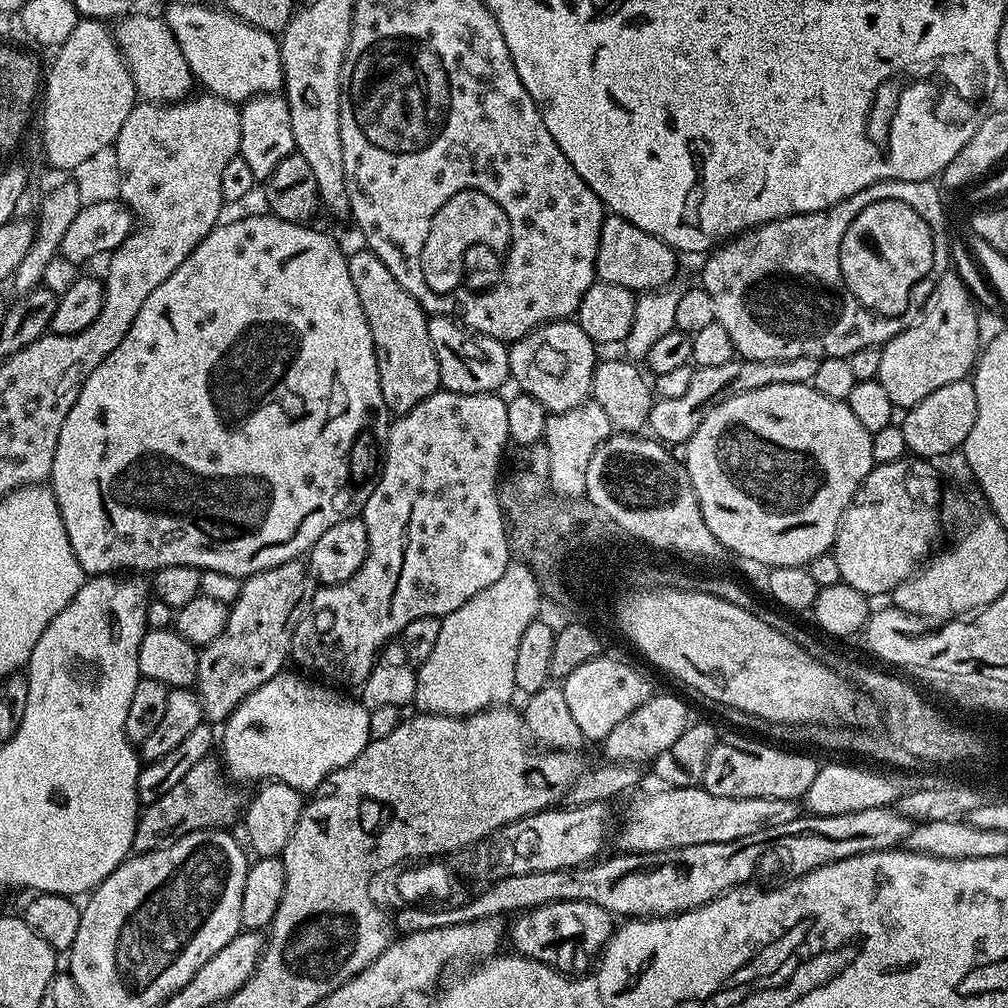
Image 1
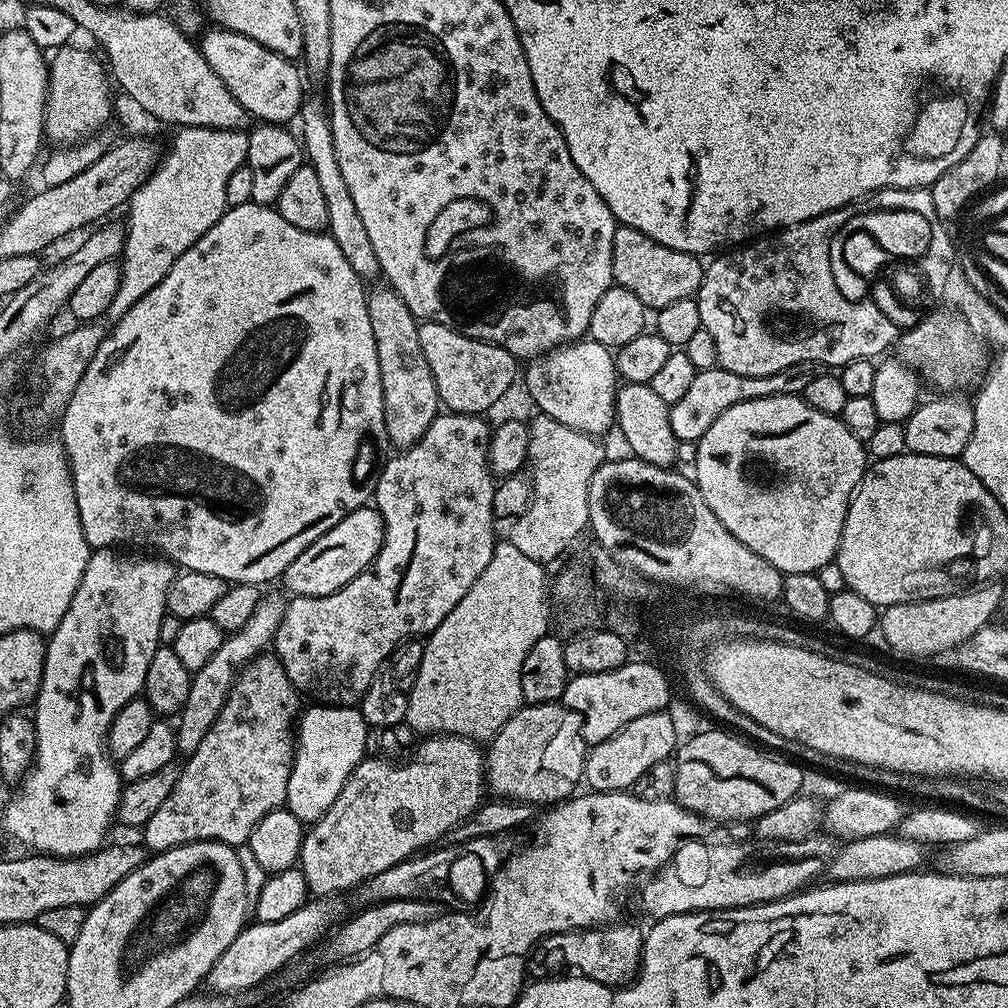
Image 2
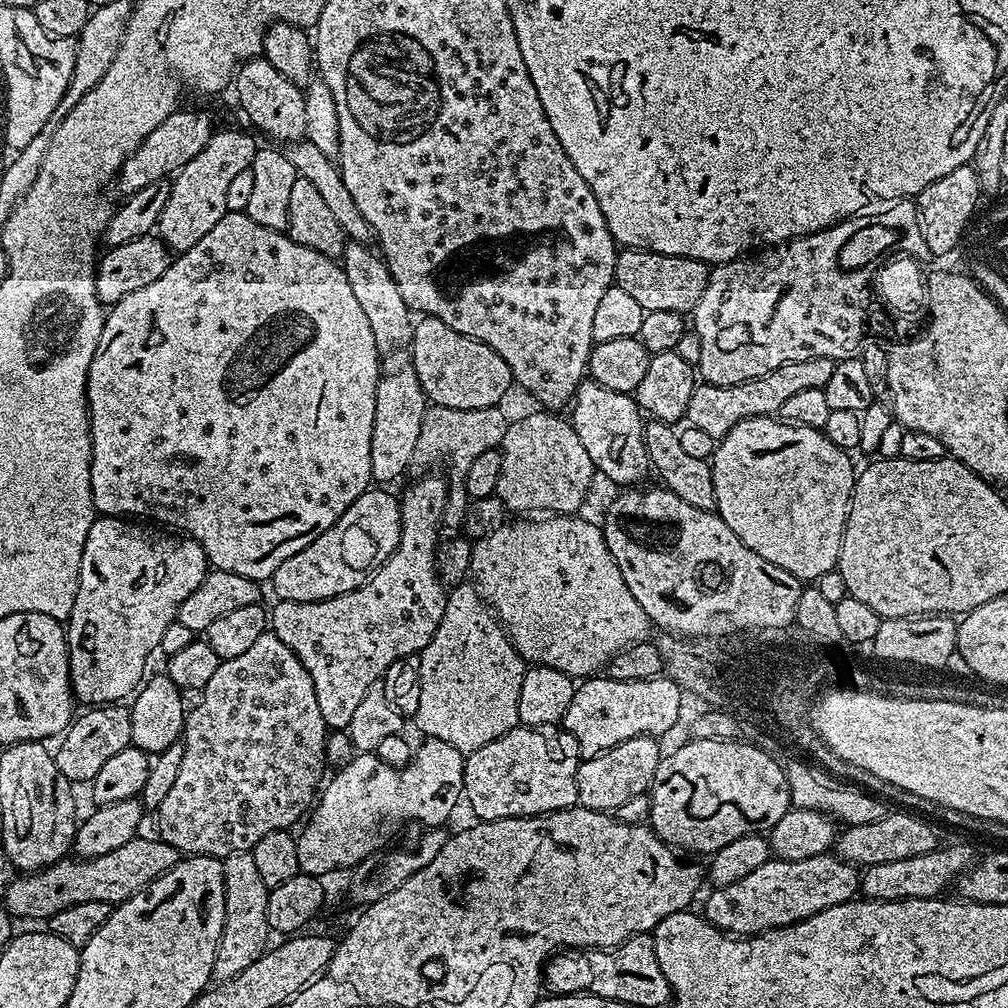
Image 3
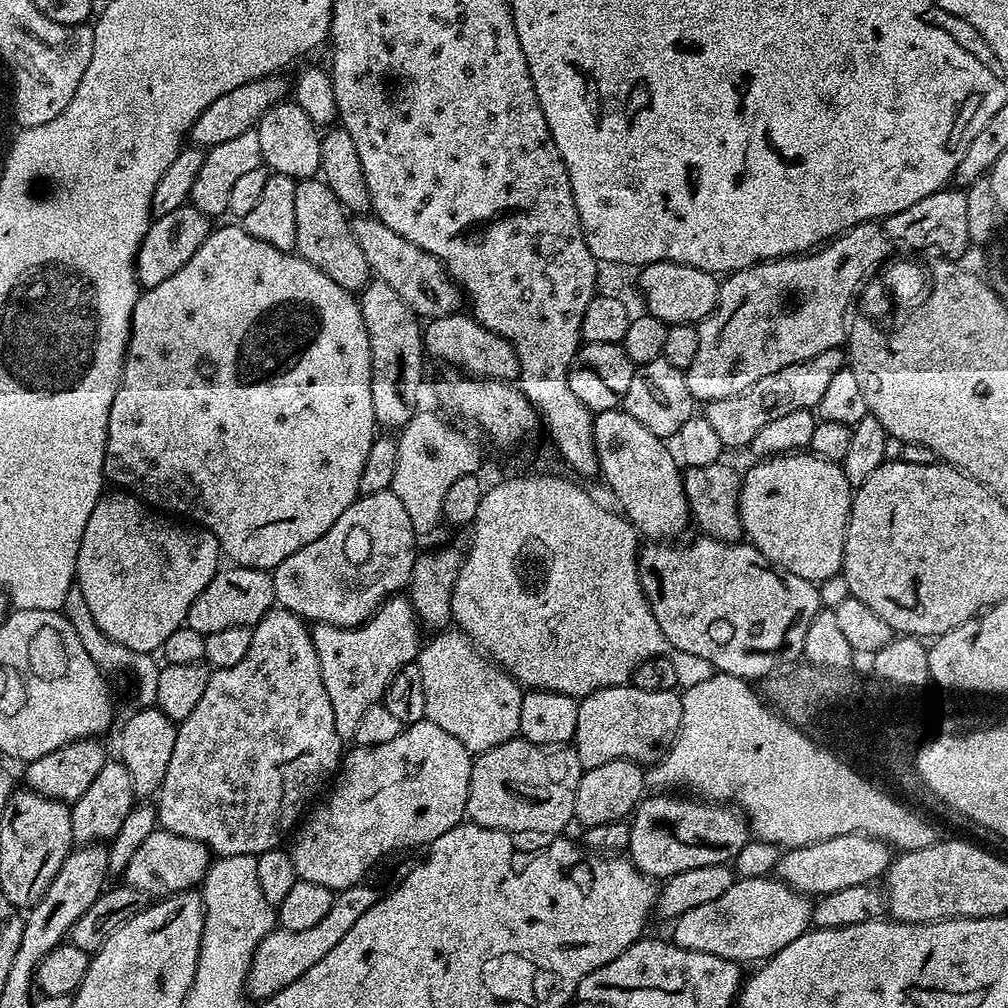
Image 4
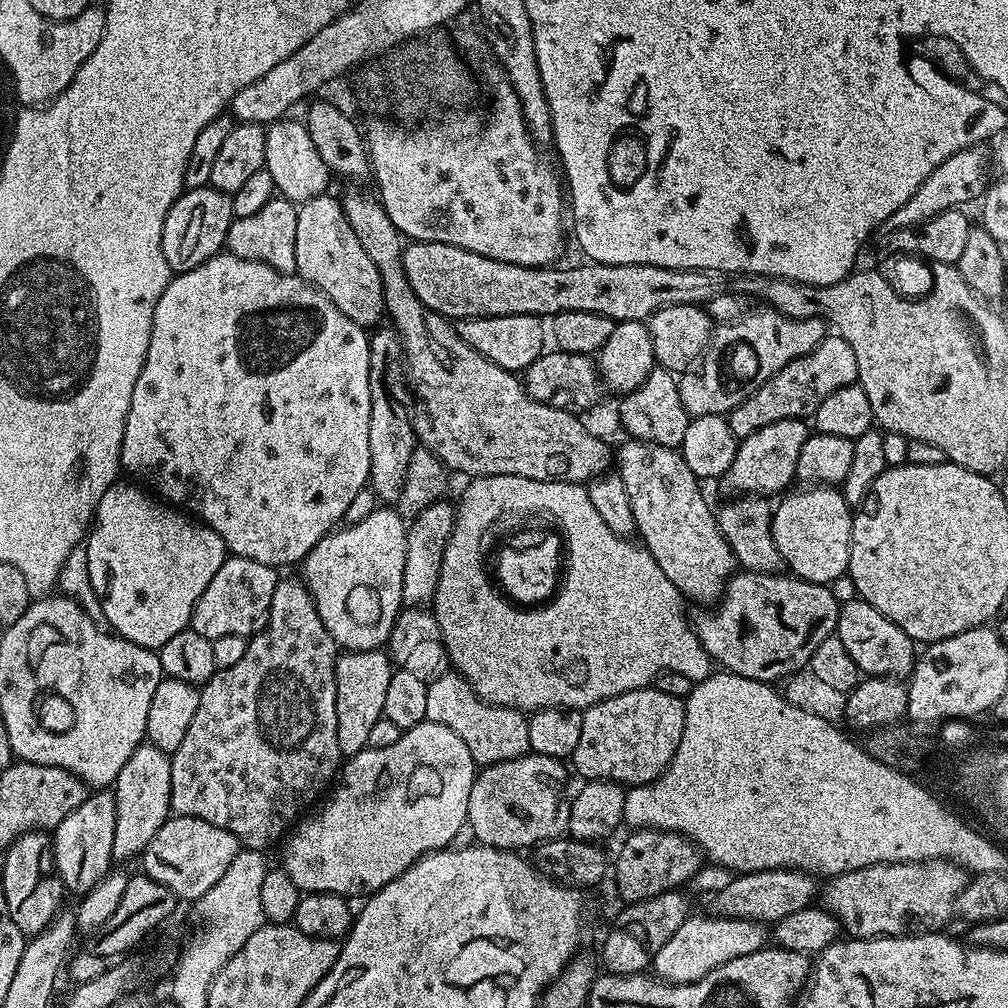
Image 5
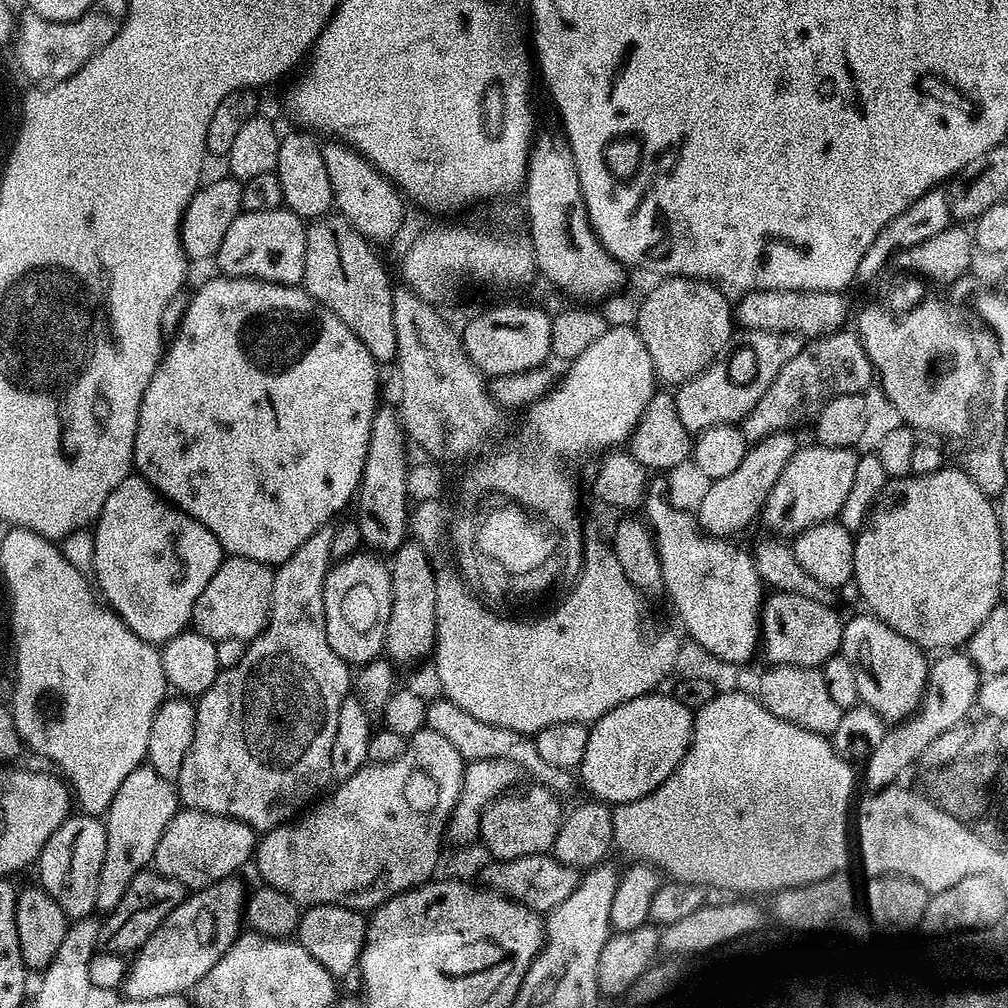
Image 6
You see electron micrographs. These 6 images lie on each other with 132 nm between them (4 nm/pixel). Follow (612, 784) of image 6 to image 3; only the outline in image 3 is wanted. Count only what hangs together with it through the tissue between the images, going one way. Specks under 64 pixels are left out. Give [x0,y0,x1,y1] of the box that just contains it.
[562,674,682,760]

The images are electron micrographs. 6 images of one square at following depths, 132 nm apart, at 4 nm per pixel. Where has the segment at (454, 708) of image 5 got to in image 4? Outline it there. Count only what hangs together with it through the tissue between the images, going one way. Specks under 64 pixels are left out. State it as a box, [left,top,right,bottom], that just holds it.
[418,630,524,754]

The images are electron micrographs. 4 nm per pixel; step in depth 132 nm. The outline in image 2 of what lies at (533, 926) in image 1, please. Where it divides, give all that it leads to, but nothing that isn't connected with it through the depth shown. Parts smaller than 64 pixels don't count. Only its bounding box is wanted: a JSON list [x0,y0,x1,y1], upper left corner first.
[531,922,645,988]

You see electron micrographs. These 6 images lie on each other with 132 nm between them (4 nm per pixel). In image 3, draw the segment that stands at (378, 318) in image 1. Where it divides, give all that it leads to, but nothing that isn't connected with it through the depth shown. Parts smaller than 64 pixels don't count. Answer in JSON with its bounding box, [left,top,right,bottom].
[370,351,430,486]

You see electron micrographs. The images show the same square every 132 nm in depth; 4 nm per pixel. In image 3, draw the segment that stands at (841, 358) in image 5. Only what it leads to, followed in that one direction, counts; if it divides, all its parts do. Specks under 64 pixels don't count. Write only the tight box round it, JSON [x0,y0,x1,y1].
[687,358,836,442]

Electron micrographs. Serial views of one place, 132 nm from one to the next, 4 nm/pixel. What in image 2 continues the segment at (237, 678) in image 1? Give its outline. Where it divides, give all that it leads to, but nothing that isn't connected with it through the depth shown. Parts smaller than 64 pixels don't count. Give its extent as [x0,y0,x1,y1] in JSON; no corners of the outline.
[175,591,285,754]

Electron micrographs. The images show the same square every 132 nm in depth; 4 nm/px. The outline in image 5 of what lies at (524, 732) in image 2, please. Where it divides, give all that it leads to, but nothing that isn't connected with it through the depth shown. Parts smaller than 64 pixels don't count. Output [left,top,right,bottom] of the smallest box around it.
[467,754,569,850]

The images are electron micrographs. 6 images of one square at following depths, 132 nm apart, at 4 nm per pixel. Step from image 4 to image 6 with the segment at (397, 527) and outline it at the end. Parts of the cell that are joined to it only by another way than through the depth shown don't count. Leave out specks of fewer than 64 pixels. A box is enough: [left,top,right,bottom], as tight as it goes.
[324,550,392,666]

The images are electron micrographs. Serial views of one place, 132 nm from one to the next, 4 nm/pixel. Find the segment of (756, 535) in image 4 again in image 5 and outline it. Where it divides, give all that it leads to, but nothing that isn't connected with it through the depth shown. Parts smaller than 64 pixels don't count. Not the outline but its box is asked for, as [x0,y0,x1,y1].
[772,486,853,585]

